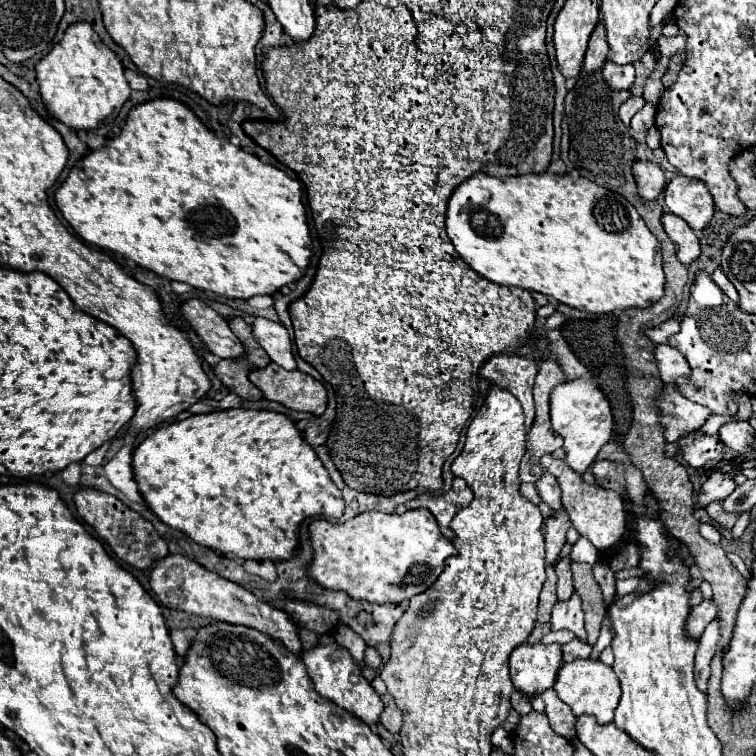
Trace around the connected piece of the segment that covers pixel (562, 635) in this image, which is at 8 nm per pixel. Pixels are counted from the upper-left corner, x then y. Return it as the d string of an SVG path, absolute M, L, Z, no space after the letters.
M556 630L556 632L548 632L548 634L546 634L544 638L542 638L542 642L546 642L546 644L550 644L550 642L558 642L558 644L566 644L570 636L572 636L572 634L570 634L568 630Z

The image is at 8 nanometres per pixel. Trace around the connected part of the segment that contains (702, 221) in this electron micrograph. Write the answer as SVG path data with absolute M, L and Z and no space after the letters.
M682 174L670 180L664 190L664 198L670 212L684 218L694 230L702 230L716 212L706 182Z

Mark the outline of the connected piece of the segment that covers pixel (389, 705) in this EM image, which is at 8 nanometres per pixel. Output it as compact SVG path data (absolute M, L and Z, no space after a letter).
M384 694L382 702L384 702L384 712L380 714L380 722L384 724L386 730L390 730L392 734L398 734L402 728L402 712L390 694Z

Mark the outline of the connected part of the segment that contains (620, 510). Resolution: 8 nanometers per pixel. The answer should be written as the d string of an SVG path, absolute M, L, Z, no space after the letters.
M550 454L542 456L540 460L542 468L556 476L560 490L562 490L562 504L566 512L570 514L570 520L580 536L588 538L600 552L612 548L620 542L620 538L626 532L626 510L624 510L624 498L616 494L614 490L600 488L598 484L586 484L564 460L556 460Z

